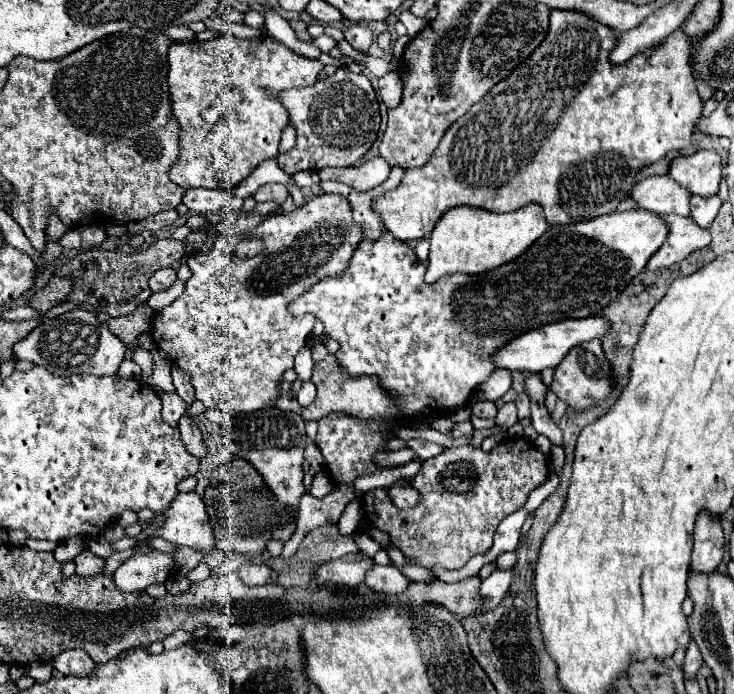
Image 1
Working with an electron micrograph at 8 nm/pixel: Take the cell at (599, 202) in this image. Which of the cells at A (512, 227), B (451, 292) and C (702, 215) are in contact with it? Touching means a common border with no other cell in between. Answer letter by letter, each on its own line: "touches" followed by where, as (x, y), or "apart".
A: touches (494, 212)
B: touches (582, 221)
C: apart

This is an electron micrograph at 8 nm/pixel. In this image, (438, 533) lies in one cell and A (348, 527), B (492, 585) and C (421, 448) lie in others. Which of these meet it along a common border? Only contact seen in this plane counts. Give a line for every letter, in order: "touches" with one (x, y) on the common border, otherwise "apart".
A: touches (363, 508)
B: apart
C: touches (434, 455)

